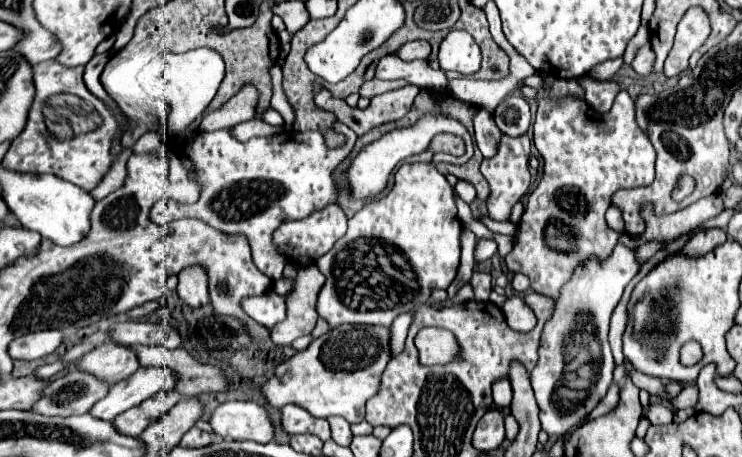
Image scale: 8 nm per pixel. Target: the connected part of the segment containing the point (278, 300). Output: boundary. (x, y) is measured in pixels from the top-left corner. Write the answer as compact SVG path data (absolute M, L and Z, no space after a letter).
M276 292L256 296L256 298L244 298L242 308L250 318L254 318L266 328L272 328L274 324L286 318L286 302Z

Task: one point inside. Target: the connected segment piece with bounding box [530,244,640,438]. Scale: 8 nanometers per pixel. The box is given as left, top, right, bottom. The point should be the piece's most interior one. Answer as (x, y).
(564, 391)

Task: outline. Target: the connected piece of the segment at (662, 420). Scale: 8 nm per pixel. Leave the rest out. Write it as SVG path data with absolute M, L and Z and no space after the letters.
M653 404L649 408L642 408L643 416L653 425L665 425L673 421L674 412L671 406L662 406L662 404Z

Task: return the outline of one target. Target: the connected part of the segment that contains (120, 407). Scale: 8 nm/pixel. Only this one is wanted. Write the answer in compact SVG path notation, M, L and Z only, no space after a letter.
M140 368L132 378L114 384L108 394L98 400L90 414L100 420L112 420L124 410L144 402L146 398L158 394L160 390L172 390L176 376L164 368Z

